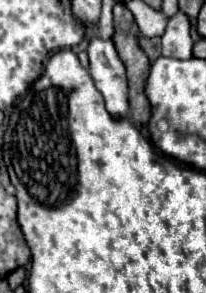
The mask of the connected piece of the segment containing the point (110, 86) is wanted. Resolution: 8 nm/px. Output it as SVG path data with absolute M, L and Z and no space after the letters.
M92 38L88 46L90 58L90 76L94 78L96 88L106 100L106 108L112 116L128 114L128 86L124 64L116 52L112 40Z

